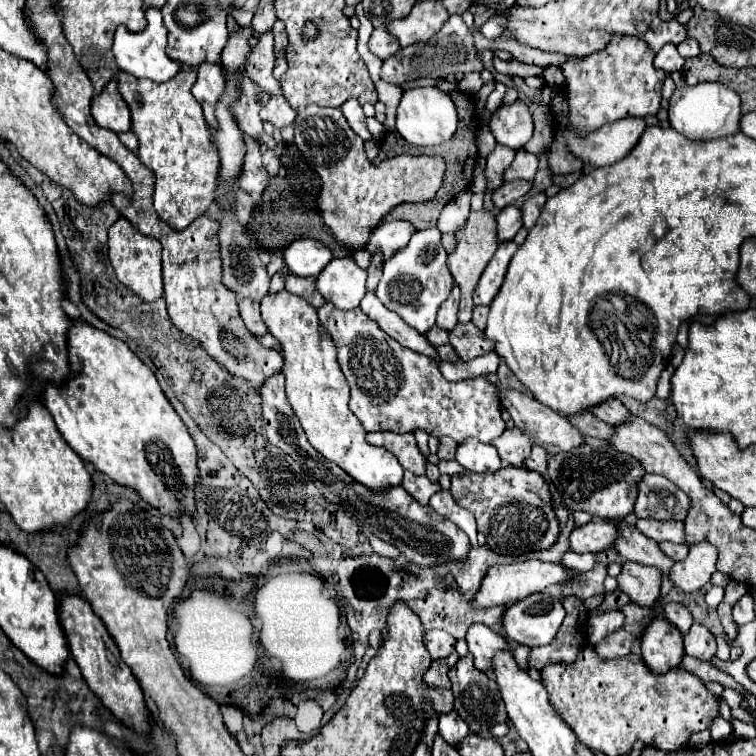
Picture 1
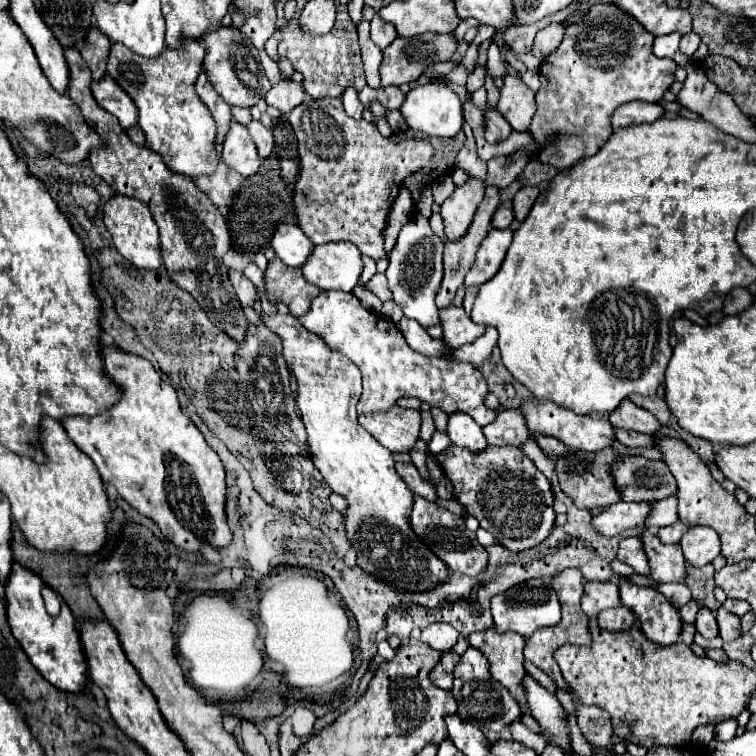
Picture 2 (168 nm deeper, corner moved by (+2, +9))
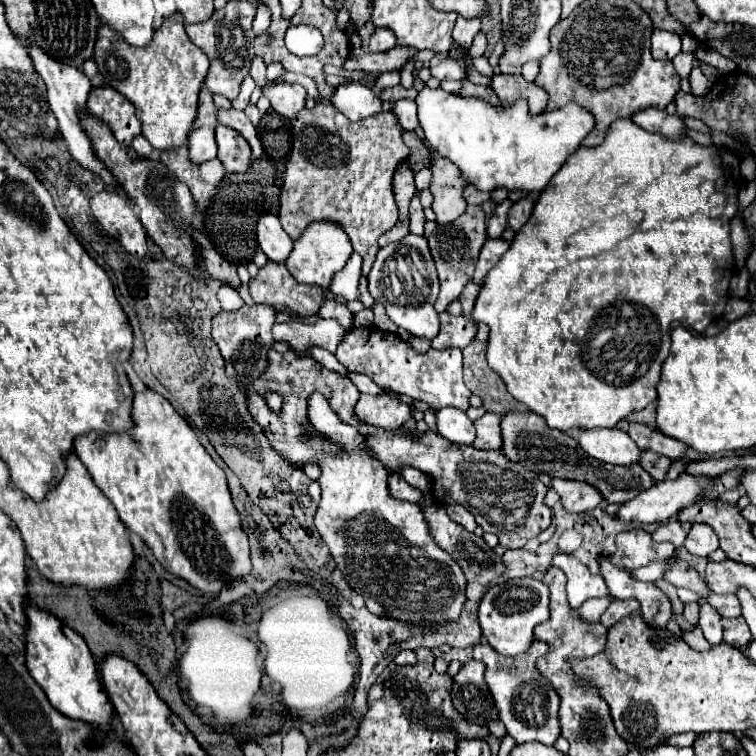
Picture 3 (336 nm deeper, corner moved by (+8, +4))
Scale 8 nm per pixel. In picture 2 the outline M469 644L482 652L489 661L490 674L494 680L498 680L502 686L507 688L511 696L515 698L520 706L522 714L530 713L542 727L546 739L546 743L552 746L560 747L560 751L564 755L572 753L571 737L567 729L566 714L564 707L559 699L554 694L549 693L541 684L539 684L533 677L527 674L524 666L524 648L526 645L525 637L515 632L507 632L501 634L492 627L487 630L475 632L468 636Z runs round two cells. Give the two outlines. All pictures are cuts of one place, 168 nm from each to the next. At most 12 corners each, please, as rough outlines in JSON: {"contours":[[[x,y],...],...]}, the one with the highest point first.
{"contours":[[[495,627],[470,634],[487,657],[491,677],[530,713],[525,637]],[[530,675],[528,709],[546,743],[572,753],[562,703]]]}

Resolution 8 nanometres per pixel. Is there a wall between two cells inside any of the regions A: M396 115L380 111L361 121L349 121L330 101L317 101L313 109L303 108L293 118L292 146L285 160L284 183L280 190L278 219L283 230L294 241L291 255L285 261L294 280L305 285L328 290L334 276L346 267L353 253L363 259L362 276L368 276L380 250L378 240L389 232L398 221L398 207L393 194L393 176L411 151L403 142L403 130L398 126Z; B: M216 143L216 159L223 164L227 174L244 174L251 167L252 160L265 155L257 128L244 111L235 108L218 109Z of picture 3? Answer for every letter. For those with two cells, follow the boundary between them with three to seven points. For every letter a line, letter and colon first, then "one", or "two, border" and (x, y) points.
A: two, border (294, 242), (314, 221), (330, 220), (344, 230), (354, 252)
B: two, border (218, 124), (222, 123), (231, 126), (246, 141), (250, 147), (252, 159)

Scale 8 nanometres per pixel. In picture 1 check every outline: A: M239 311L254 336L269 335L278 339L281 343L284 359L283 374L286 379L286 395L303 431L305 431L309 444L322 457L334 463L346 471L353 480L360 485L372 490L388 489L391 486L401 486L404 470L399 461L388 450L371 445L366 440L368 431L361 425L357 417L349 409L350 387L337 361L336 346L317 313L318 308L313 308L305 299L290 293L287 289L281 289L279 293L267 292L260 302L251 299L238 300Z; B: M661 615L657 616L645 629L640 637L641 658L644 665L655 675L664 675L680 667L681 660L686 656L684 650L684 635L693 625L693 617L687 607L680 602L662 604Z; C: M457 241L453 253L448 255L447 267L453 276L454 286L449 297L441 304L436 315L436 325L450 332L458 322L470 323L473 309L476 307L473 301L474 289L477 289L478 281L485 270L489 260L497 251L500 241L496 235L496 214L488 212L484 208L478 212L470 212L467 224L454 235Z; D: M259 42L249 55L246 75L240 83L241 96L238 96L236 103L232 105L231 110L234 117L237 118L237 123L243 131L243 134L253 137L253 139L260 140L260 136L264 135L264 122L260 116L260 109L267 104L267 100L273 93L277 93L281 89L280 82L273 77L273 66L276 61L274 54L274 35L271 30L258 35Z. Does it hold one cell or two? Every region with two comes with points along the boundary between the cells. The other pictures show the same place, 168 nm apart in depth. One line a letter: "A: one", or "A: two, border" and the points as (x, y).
A: two, border (260, 302), (260, 317), (269, 332)
B: two, border (660, 615), (672, 624), (683, 636)
C: two, border (454, 284), (459, 290), (458, 321)
D: two, border (246, 73), (248, 78), (269, 96)

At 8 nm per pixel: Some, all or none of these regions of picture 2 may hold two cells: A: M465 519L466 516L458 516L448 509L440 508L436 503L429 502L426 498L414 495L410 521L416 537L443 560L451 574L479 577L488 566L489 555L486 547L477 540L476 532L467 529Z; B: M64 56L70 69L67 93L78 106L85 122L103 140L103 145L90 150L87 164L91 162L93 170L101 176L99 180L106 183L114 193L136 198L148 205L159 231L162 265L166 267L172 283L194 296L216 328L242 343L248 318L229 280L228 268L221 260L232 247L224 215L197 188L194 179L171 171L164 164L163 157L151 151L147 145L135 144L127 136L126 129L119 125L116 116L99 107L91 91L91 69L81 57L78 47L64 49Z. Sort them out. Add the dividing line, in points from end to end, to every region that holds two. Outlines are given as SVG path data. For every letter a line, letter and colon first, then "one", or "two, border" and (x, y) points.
A: one
B: one

